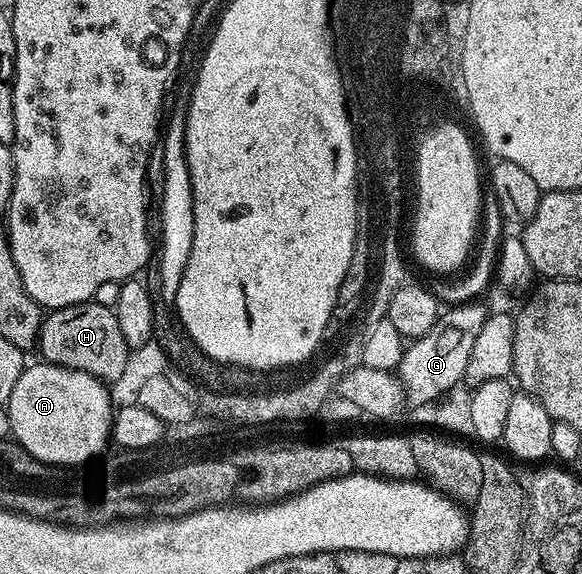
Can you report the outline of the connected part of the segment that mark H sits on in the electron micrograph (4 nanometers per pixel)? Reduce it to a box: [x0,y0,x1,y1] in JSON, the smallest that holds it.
[36,300,130,383]

